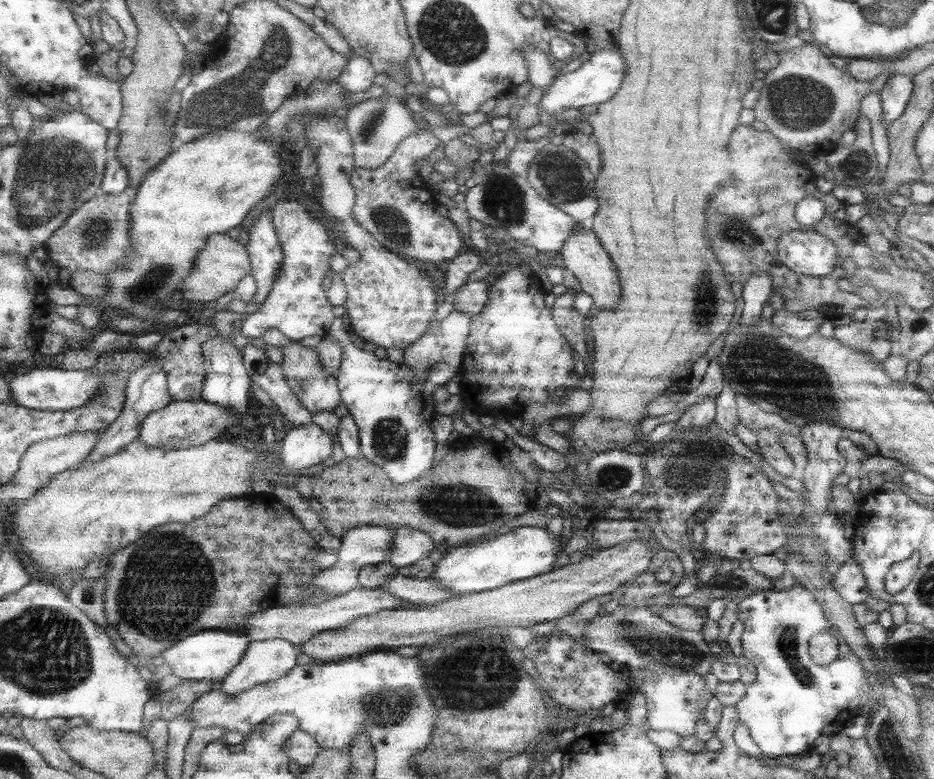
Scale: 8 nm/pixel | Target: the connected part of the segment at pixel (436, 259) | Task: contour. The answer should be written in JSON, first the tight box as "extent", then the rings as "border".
{"extent":[353,127,468,269],"border":[[[427,127],[406,137],[396,154],[382,168],[358,168],[353,174],[357,190],[355,217],[358,222],[392,252],[418,262],[424,269],[446,266],[461,255],[462,248],[468,243],[450,217],[440,212],[432,187],[418,171],[418,160],[435,153],[440,143],[432,128]]]}

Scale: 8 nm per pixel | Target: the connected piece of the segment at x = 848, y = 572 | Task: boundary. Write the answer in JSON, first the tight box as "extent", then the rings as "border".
{"extent":[833,560,870,605],"border":[[[848,560],[833,574],[833,587],[852,605],[864,603],[870,597],[865,576],[856,560]]]}

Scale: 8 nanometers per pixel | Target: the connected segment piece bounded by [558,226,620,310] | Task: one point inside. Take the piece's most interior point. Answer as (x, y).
(582, 254)

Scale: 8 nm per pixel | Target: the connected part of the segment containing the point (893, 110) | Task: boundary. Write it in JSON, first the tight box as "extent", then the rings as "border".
{"extent":[879,74,913,127],"border":[[[894,74],[889,76],[879,92],[881,96],[882,124],[884,127],[892,124],[902,116],[907,106],[907,101],[913,93],[913,78]]]}

